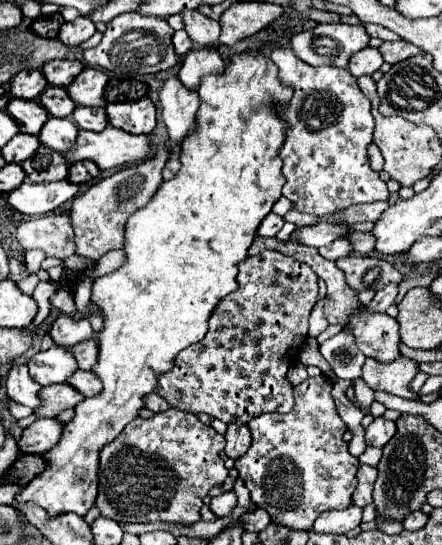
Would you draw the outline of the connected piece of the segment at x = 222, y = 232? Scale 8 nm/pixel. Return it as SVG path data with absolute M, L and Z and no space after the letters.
M263 49L263 53L259 55L251 55L251 53L243 53L243 55L235 55L231 59L231 65L227 65L227 73L223 75L207 75L203 77L201 81L201 87L199 87L199 97L201 97L201 105L199 105L199 111L197 111L197 121L199 121L199 129L195 131L195 135L191 133L191 137L187 137L187 141L183 141L181 145L181 169L177 173L177 177L169 179L169 181L163 181L161 187L159 187L159 193L149 201L149 205L145 205L143 209L139 209L137 213L133 213L125 225L125 253L127 253L127 261L125 265L121 265L117 271L109 273L109 275L103 275L103 277L97 277L95 283L93 283L93 295L91 295L91 303L99 305L103 315L105 315L105 327L101 333L97 333L97 341L99 341L99 361L95 365L95 373L99 375L99 379L103 381L103 393L99 393L99 397L91 397L91 399L85 399L81 401L77 407L75 407L75 417L65 425L63 429L63 437L59 441L59 445L47 453L43 453L43 457L49 459L49 467L39 475L35 477L17 497L17 501L33 501L35 505L43 507L49 515L59 515L59 513L79 513L81 517L95 505L95 499L97 499L97 467L99 467L99 449L113 441L121 431L123 427L133 421L137 417L137 411L143 407L143 395L151 393L157 385L157 377L165 371L169 371L173 367L173 359L175 355L201 341L207 333L207 317L211 315L211 309L215 309L215 305L219 303L219 299L223 299L225 295L229 295L231 291L237 289L237 265L247 257L247 249L251 245L251 241L257 237L257 229L263 221L263 217L267 217L267 213L271 213L271 207L273 203L281 197L281 189L283 189L283 175L281 175L281 157L279 157L279 145L283 143L283 137L285 137L285 121L279 119L275 115L275 109L273 105L277 101L283 101L287 103L291 99L291 87L283 87L277 79L277 69L275 69L275 63L267 57L267 51Z

